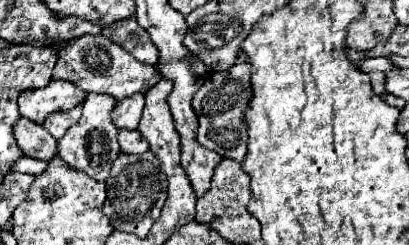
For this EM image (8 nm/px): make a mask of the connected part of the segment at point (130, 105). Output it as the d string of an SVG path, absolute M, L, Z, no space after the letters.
M129 95L121 103L115 105L115 111L111 113L113 123L119 129L137 129L141 111L145 107L145 95Z

